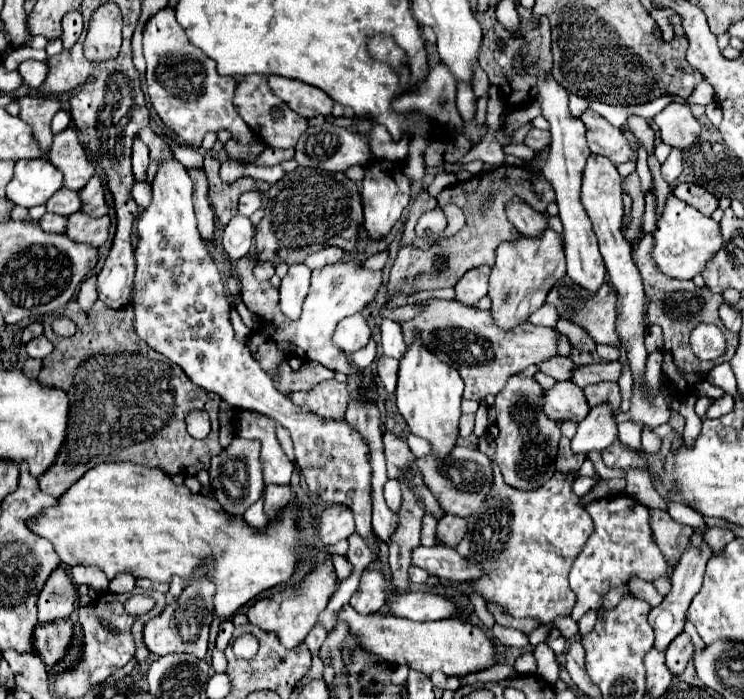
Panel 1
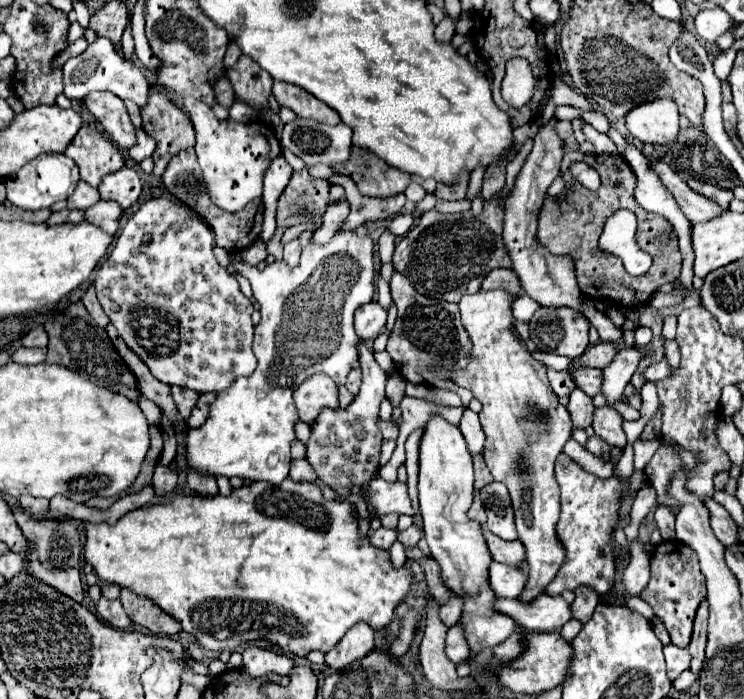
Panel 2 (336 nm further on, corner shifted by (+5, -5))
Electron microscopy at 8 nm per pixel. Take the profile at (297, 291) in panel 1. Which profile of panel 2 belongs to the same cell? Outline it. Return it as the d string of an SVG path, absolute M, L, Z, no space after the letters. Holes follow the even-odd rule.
M292 240L284 246L284 262L294 268L298 262L300 262L300 246L298 246L298 240Z

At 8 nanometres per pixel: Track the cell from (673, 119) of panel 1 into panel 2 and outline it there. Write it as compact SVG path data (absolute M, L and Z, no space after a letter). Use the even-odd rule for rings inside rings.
M672 100L640 104L640 108L626 114L626 128L646 144L672 144L678 138L678 108Z

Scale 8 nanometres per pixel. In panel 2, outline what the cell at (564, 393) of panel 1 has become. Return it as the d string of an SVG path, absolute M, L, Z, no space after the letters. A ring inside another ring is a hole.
M596 408L594 410L594 432L610 446L626 446L626 436L622 430L622 416L614 408Z

